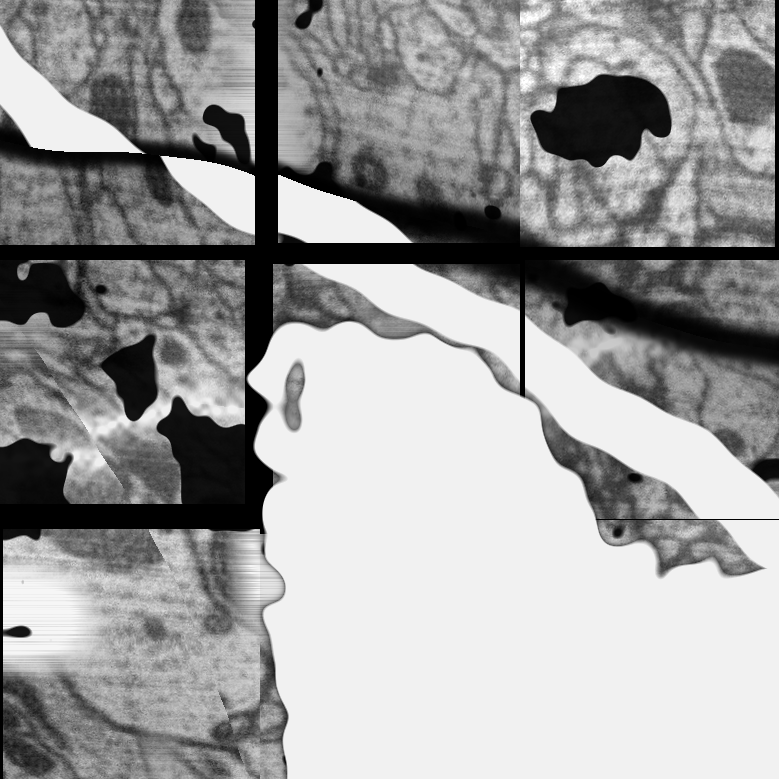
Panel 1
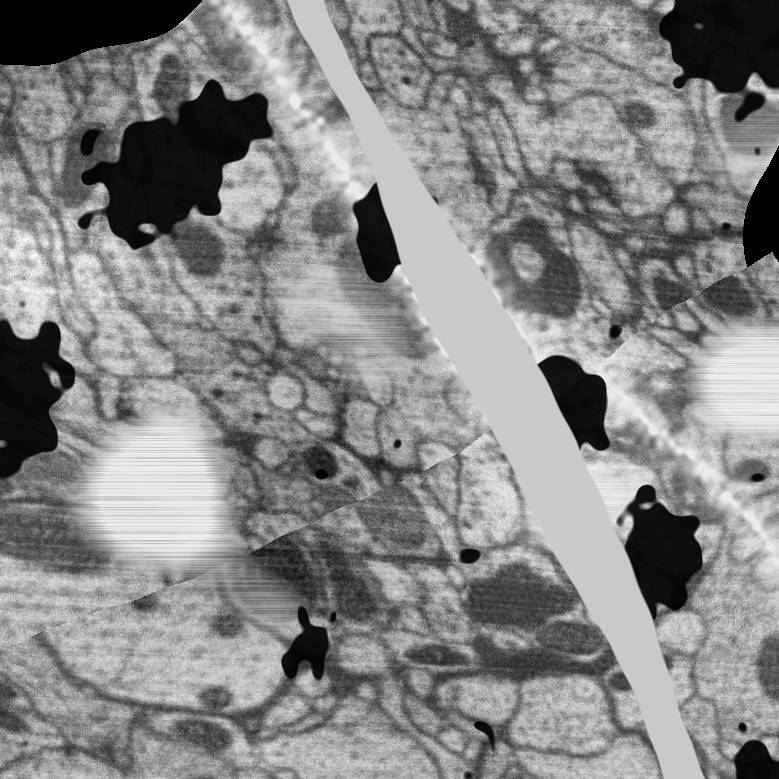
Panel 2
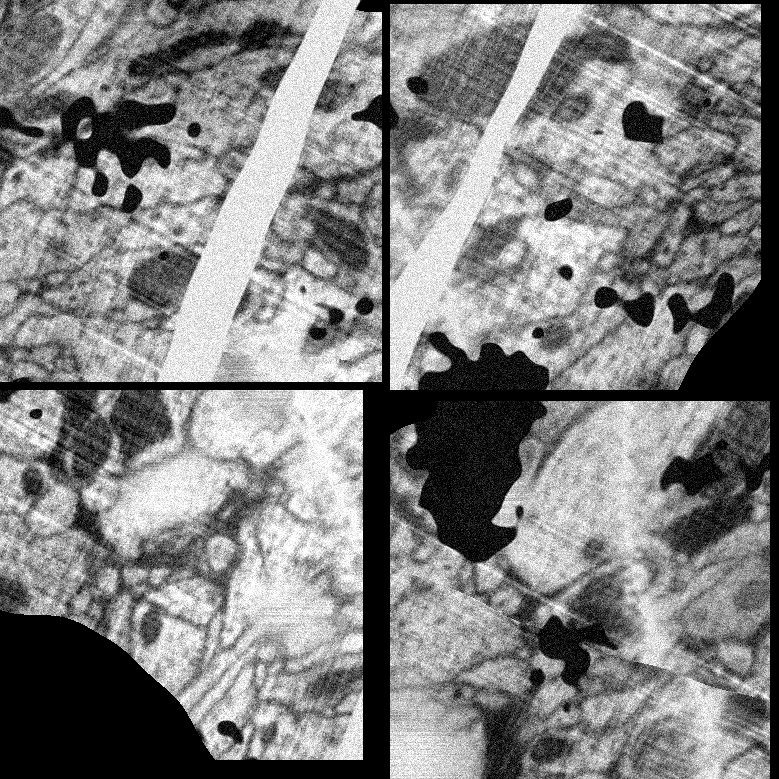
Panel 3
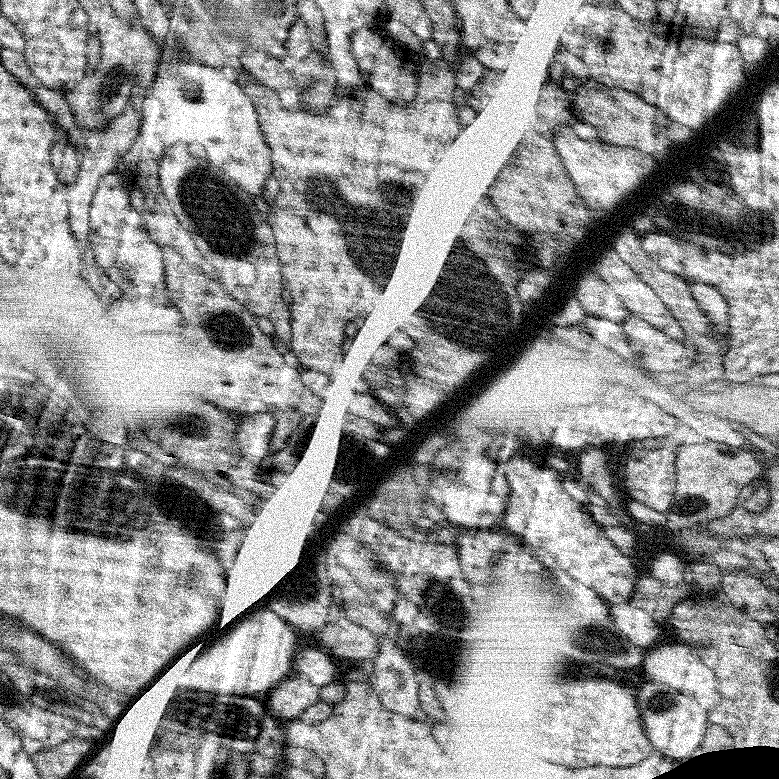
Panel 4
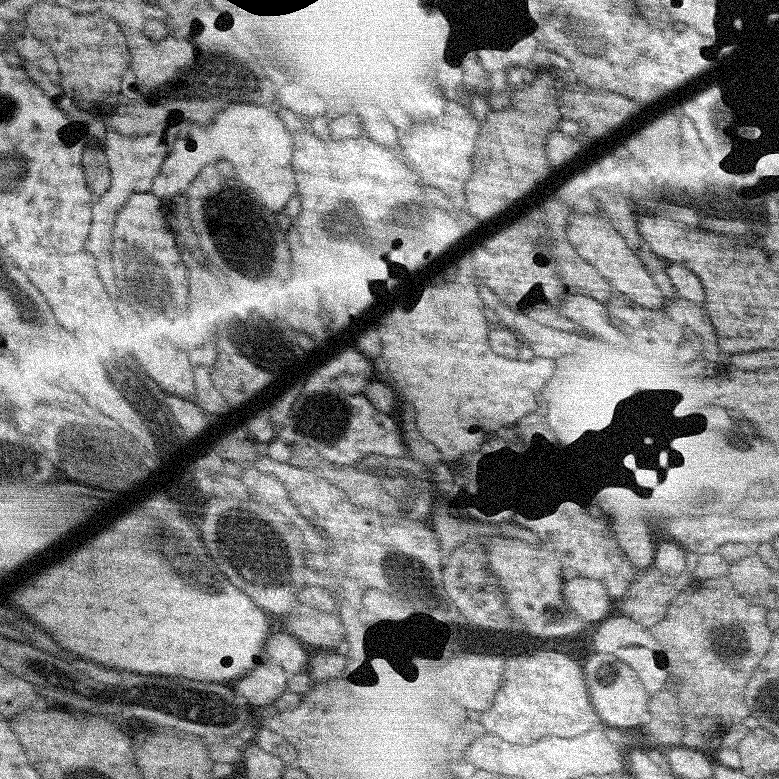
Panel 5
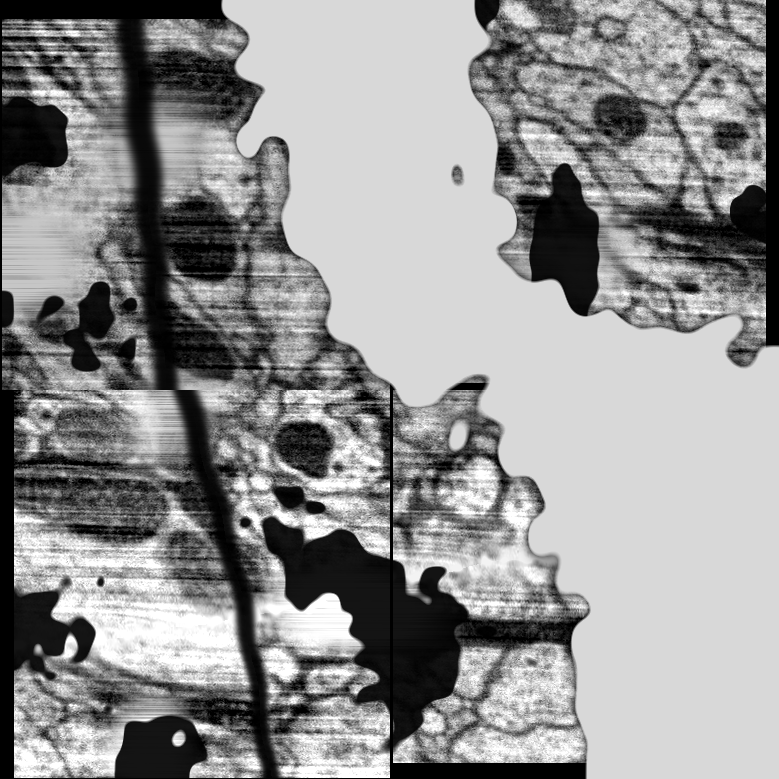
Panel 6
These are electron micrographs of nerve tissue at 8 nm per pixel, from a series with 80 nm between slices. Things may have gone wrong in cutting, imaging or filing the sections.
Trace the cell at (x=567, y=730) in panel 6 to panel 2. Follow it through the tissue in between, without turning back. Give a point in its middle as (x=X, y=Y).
(x=631, y=766)

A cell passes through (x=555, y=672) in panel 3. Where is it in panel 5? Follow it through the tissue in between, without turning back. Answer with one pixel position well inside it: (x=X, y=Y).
(x=308, y=624)

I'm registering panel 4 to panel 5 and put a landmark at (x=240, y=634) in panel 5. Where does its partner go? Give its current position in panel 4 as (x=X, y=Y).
(x=262, y=646)

